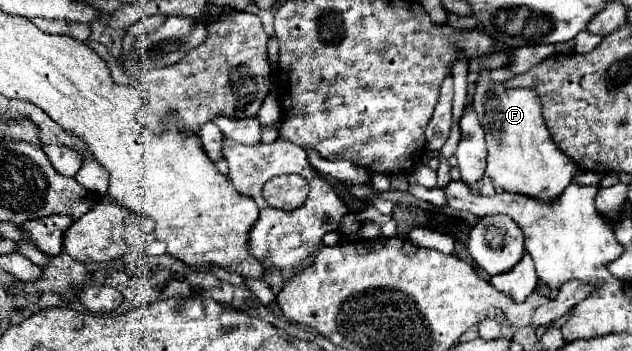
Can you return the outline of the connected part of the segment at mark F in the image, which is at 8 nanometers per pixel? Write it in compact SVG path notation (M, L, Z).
M479 70L473 108L481 120L487 140L487 176L505 192L517 192L541 200L557 198L575 174L576 164L551 140L541 116L541 100L531 88L505 88L491 80L491 70Z

